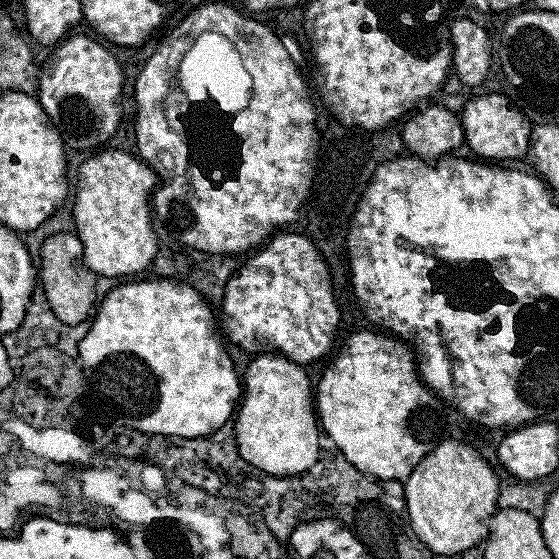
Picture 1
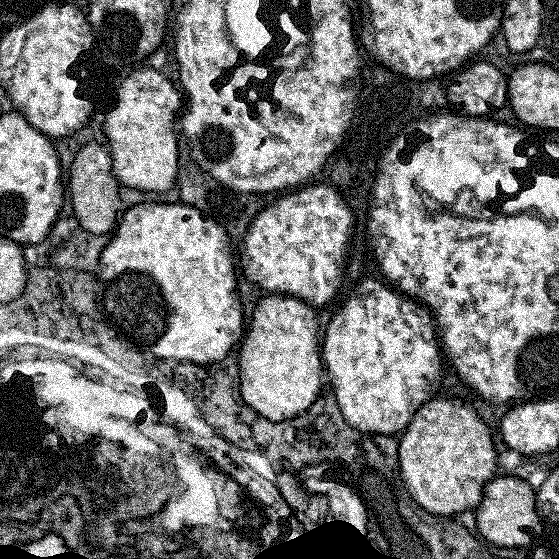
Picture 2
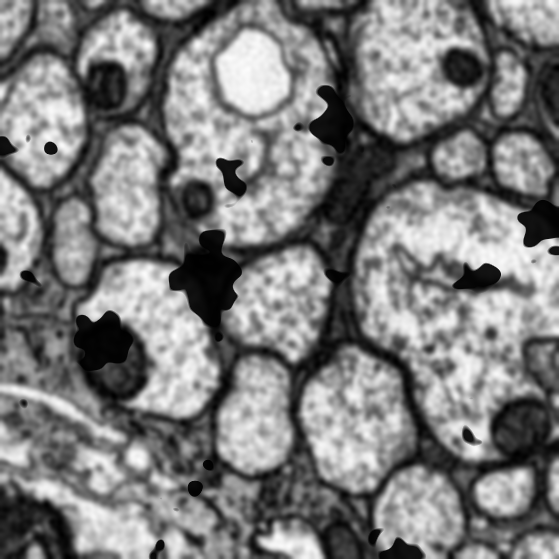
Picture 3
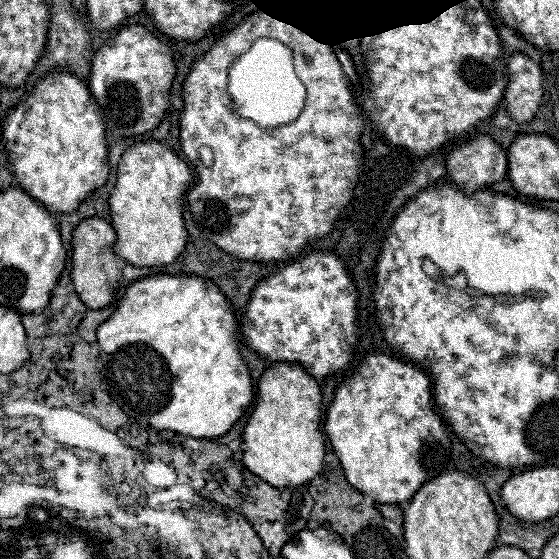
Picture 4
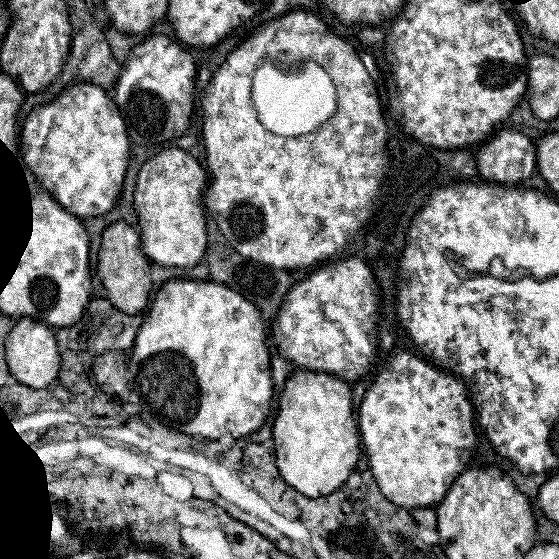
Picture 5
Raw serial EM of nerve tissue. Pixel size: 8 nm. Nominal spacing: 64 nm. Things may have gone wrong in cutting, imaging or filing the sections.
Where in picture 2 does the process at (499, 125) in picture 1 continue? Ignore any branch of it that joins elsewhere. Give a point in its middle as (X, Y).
(540, 97)

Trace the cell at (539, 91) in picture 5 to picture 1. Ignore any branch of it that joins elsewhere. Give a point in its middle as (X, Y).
(471, 43)

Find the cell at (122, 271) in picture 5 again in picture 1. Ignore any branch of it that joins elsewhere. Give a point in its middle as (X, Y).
(70, 289)

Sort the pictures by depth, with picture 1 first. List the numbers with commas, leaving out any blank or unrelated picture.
1, 4, 3, 2, 5

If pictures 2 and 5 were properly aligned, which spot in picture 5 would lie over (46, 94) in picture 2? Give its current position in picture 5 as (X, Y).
(75, 177)

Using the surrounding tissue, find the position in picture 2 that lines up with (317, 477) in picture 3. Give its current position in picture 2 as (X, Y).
(345, 417)

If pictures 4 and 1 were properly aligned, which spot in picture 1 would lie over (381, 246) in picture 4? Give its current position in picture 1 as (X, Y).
(348, 225)

